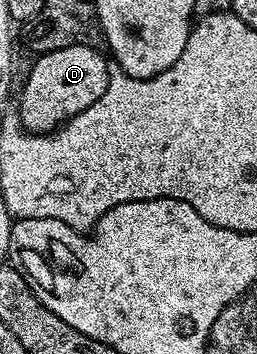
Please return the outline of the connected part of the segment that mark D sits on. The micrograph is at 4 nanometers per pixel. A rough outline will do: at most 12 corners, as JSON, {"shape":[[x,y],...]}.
{"shape":[[91,46],[40,53],[21,88],[24,131],[48,134],[103,98]]}

